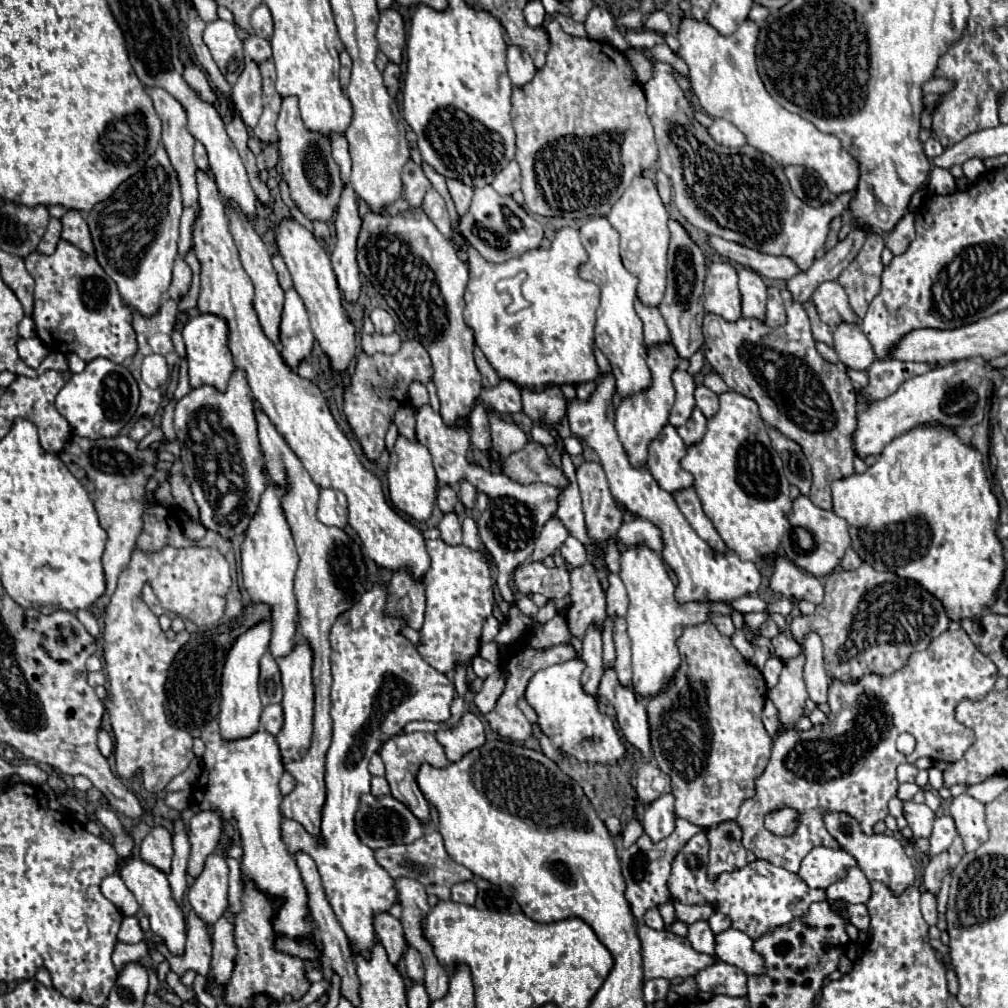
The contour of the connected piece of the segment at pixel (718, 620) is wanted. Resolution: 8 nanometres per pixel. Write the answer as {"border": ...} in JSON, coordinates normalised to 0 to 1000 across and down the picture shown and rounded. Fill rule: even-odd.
{"border":[[[705,608],[705,618],[717,628],[717,630],[727,630],[727,626],[729,626],[729,620],[727,620],[727,616],[725,616],[725,612],[723,610],[713,610],[713,608]]]}

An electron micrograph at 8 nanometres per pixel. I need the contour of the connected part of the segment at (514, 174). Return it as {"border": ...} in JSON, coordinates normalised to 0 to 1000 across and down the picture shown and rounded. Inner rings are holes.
{"border":[[[509,158],[509,160],[491,176],[491,180],[489,180],[487,184],[489,184],[489,188],[491,188],[495,193],[507,193],[509,189],[513,189],[515,184],[517,184],[515,162]]]}

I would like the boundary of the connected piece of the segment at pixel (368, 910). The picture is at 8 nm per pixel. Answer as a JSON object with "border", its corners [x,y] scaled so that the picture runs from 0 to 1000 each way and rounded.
{"border":[[[370,578],[352,598],[346,602],[332,620],[328,622],[328,666],[330,666],[330,680],[328,680],[328,713],[330,713],[330,735],[324,745],[324,755],[322,755],[322,777],[324,777],[324,795],[320,801],[320,816],[318,816],[318,826],[322,832],[322,838],[316,838],[297,816],[291,813],[281,813],[279,824],[281,824],[281,834],[291,848],[293,844],[303,844],[311,850],[314,856],[314,862],[318,866],[318,874],[324,886],[324,892],[342,922],[346,934],[354,936],[354,943],[364,949],[372,924],[370,924],[370,908],[376,904],[386,904],[388,898],[392,896],[392,876],[384,868],[380,860],[374,858],[370,844],[364,838],[358,838],[358,834],[352,828],[352,805],[356,799],[356,789],[366,785],[366,775],[368,767],[364,765],[366,753],[370,747],[376,745],[380,735],[384,731],[396,729],[400,721],[406,715],[443,715],[445,713],[445,701],[451,689],[449,678],[443,674],[443,670],[436,668],[430,664],[426,658],[420,656],[416,650],[414,642],[398,628],[404,618],[396,612],[388,612],[382,608],[384,600],[384,580],[380,578]]]}

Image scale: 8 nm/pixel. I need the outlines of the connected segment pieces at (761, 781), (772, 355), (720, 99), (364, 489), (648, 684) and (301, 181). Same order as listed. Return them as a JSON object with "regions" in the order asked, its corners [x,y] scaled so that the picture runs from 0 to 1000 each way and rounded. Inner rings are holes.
{"regions":[[[[939,624],[939,626],[936,626],[936,630],[928,632],[918,646],[904,648],[900,658],[886,670],[878,670],[878,672],[876,670],[858,670],[856,674],[852,674],[848,678],[836,678],[834,674],[826,674],[822,678],[820,717],[807,719],[801,725],[791,725],[791,723],[779,725],[767,737],[765,753],[763,753],[759,765],[757,765],[757,769],[753,769],[753,773],[749,773],[749,789],[745,793],[737,795],[733,809],[729,813],[733,816],[733,820],[737,822],[739,842],[749,846],[751,852],[763,854],[771,860],[791,866],[797,850],[807,840],[816,838],[816,840],[832,842],[830,834],[820,826],[820,822],[816,818],[816,805],[840,805],[854,816],[854,822],[860,828],[864,828],[866,818],[870,814],[876,814],[882,809],[880,797],[884,791],[888,791],[890,781],[892,781],[888,763],[890,763],[890,759],[900,755],[900,751],[894,749],[888,741],[892,727],[900,725],[910,733],[910,741],[904,747],[904,757],[908,757],[908,753],[912,753],[912,751],[922,751],[924,755],[941,755],[941,757],[951,755],[955,751],[955,747],[965,739],[967,727],[961,721],[947,715],[947,699],[955,691],[973,693],[987,680],[987,672],[989,672],[989,662],[985,660],[985,656],[979,650],[975,650],[965,640],[961,630],[955,624],[949,624],[949,626]],[[777,799],[789,801],[795,807],[793,820],[791,820],[789,828],[785,828],[785,830],[771,830],[771,828],[759,824],[759,820],[757,820],[757,809],[763,803],[771,803]]],[[[777,287],[775,293],[777,293],[777,297],[779,297],[779,307],[781,307],[781,320],[775,322],[775,324],[761,324],[761,322],[755,320],[753,316],[739,316],[739,314],[735,314],[735,316],[731,316],[729,320],[721,320],[719,316],[713,316],[713,313],[699,313],[699,316],[697,316],[699,354],[701,354],[701,358],[705,360],[705,364],[709,366],[709,370],[723,382],[725,388],[731,388],[731,390],[735,390],[735,392],[739,392],[739,394],[751,398],[753,408],[755,408],[755,414],[757,414],[757,418],[759,418],[763,424],[771,426],[773,430],[777,430],[779,434],[783,434],[783,436],[787,436],[789,439],[795,441],[795,445],[797,445],[797,449],[799,449],[799,453],[801,453],[801,457],[803,457],[803,461],[805,461],[805,467],[807,467],[807,483],[805,483],[803,495],[805,495],[811,503],[814,503],[814,505],[824,505],[824,477],[834,475],[834,473],[840,473],[840,471],[846,469],[846,439],[848,439],[848,420],[850,420],[850,388],[848,388],[846,380],[842,378],[840,370],[838,370],[838,368],[832,368],[830,362],[818,358],[818,356],[813,352],[813,348],[809,346],[809,336],[807,336],[807,332],[805,332],[803,314],[801,314],[801,309],[799,309],[797,301],[789,299],[787,293],[785,293],[781,287]]],[[[686,17],[676,19],[672,31],[672,39],[676,43],[674,57],[684,64],[686,86],[693,104],[707,118],[717,116],[731,124],[739,132],[745,146],[765,154],[773,164],[797,164],[811,170],[828,193],[846,189],[854,174],[852,162],[836,146],[832,146],[832,138],[824,132],[813,130],[795,114],[777,108],[757,86],[749,63],[751,35],[753,27],[745,19],[739,19],[733,29],[721,37],[709,31],[701,21]]],[[[195,168],[197,188],[197,211],[191,221],[191,251],[199,261],[199,289],[195,307],[199,311],[213,311],[227,322],[227,346],[231,350],[233,364],[241,366],[249,384],[249,390],[261,410],[269,416],[275,428],[281,432],[291,449],[299,455],[309,475],[316,483],[328,483],[340,487],[346,499],[346,521],[360,537],[360,547],[376,561],[384,564],[406,563],[414,572],[420,572],[426,564],[426,551],[422,547],[422,535],[418,525],[402,517],[382,495],[378,477],[358,461],[346,436],[334,424],[324,396],[316,384],[295,372],[269,340],[251,307],[251,281],[243,271],[235,245],[227,231],[227,217],[221,213],[221,197],[209,174]]],[[[638,539],[620,543],[616,547],[614,572],[622,582],[624,590],[624,606],[620,614],[628,644],[628,684],[636,691],[646,691],[662,682],[662,676],[674,662],[676,652],[672,648],[670,636],[676,630],[678,622],[699,618],[703,606],[723,608],[725,602],[719,598],[705,598],[705,600],[674,598],[670,594],[670,578],[664,572],[660,557]]],[[[293,94],[281,96],[277,118],[275,118],[275,130],[277,130],[277,156],[279,156],[281,178],[289,188],[291,199],[297,203],[297,209],[305,217],[326,219],[332,211],[338,186],[340,186],[340,180],[336,176],[336,166],[328,156],[326,138],[322,134],[305,130],[305,126],[301,126]]]]}

